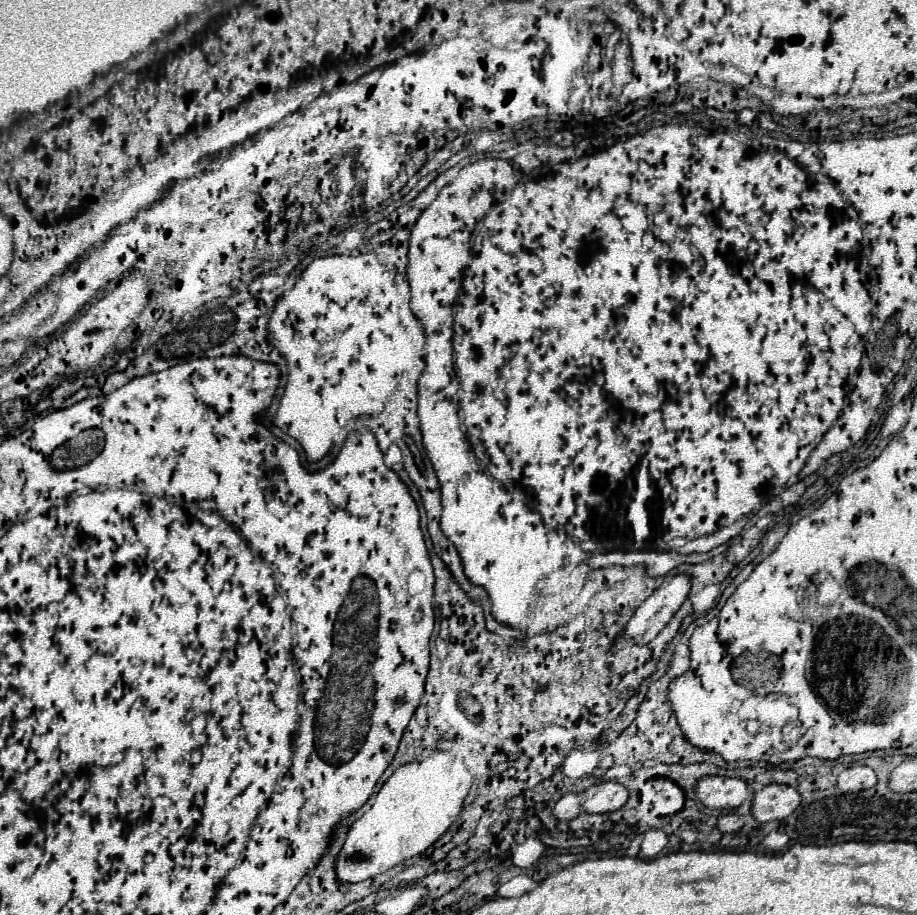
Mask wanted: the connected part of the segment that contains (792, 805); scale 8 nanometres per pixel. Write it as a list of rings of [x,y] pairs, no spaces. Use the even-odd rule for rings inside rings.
[[[767,784],[755,794],[753,810],[759,822],[785,820],[797,810],[799,804],[801,794],[797,792],[797,788],[787,784]]]

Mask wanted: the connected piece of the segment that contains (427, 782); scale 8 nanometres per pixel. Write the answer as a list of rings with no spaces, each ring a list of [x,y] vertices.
[[[435,750],[423,760],[397,766],[371,796],[365,812],[347,828],[333,868],[339,882],[361,882],[425,852],[463,808],[473,776],[461,756]]]

